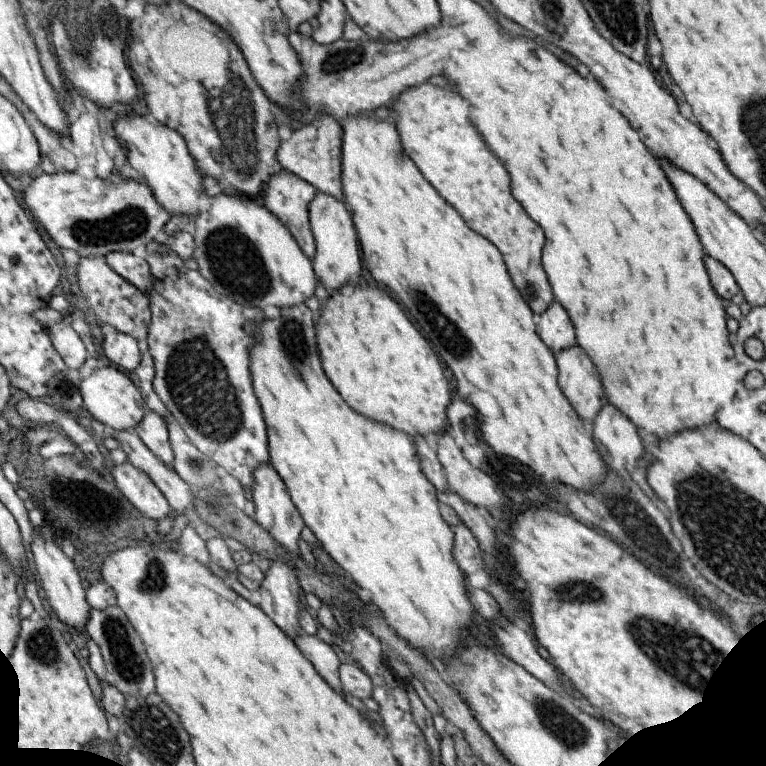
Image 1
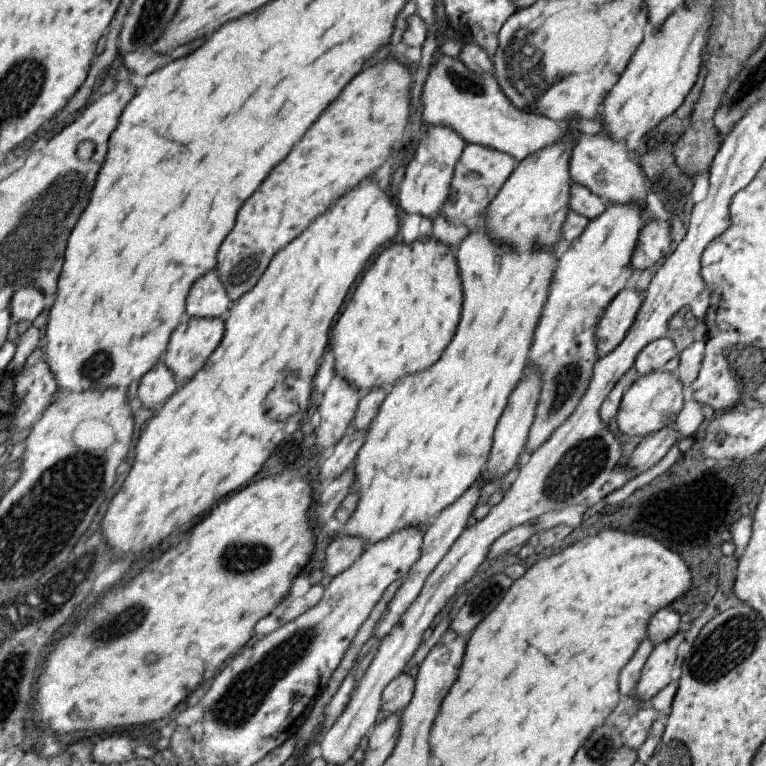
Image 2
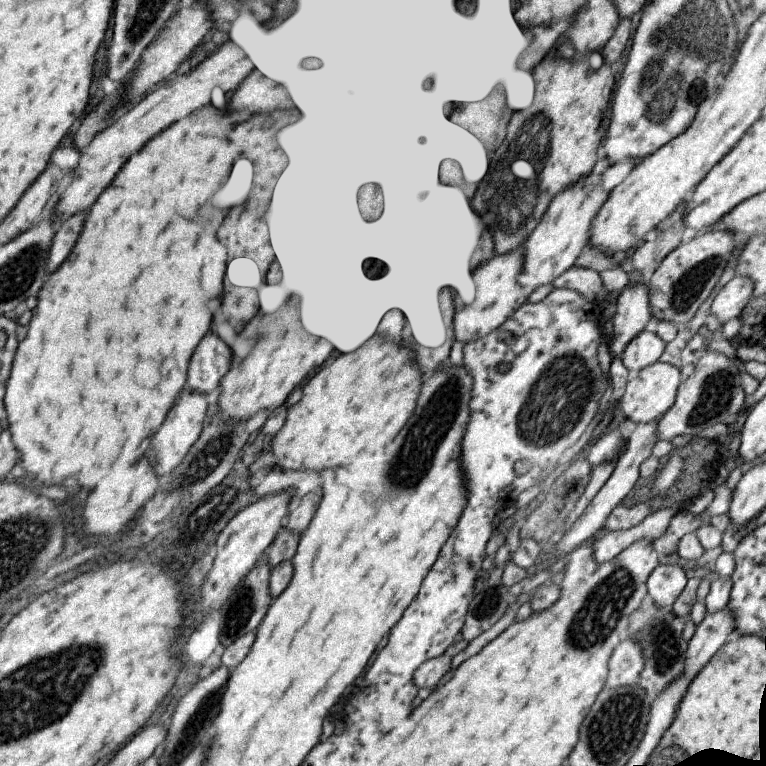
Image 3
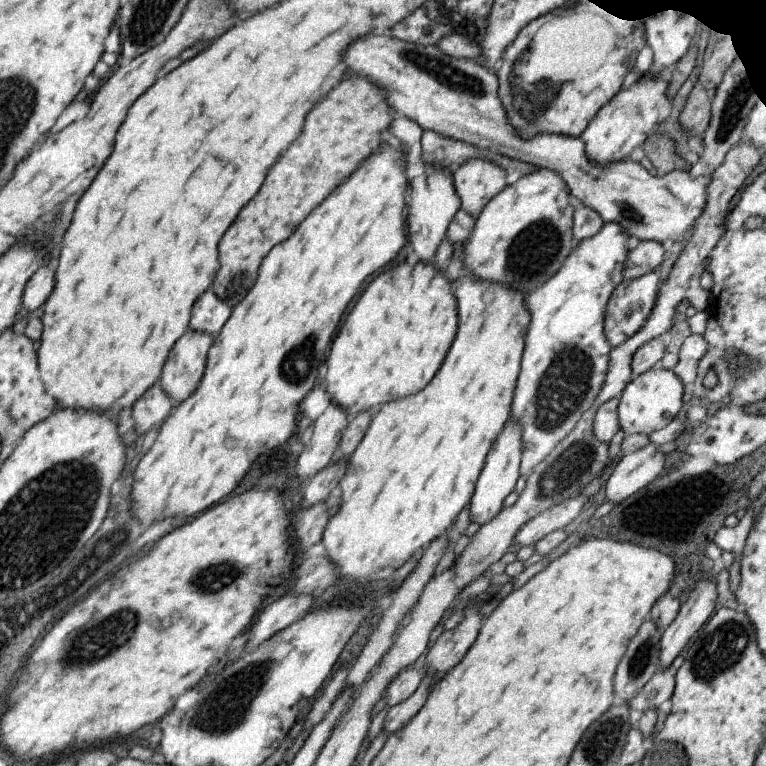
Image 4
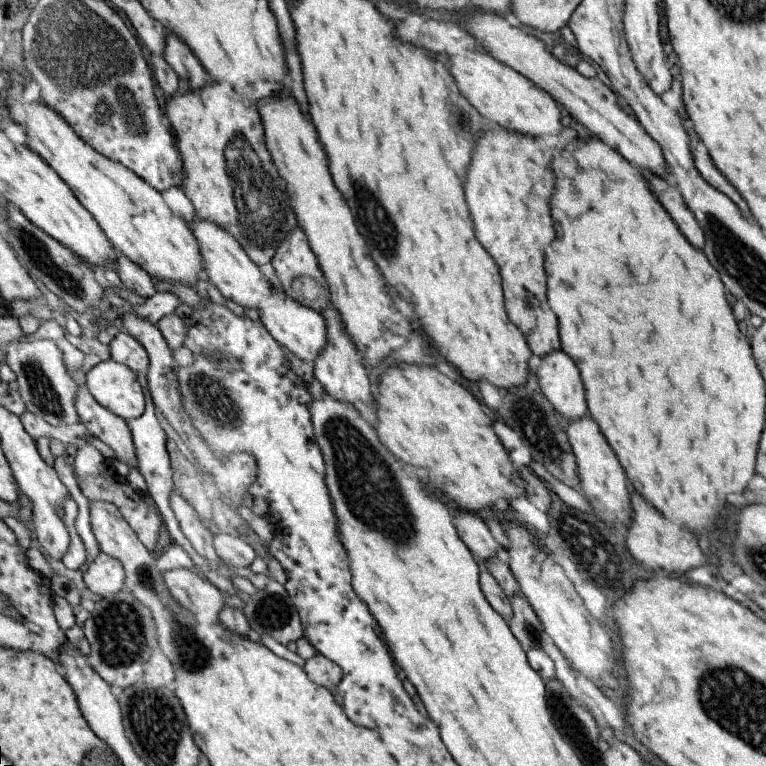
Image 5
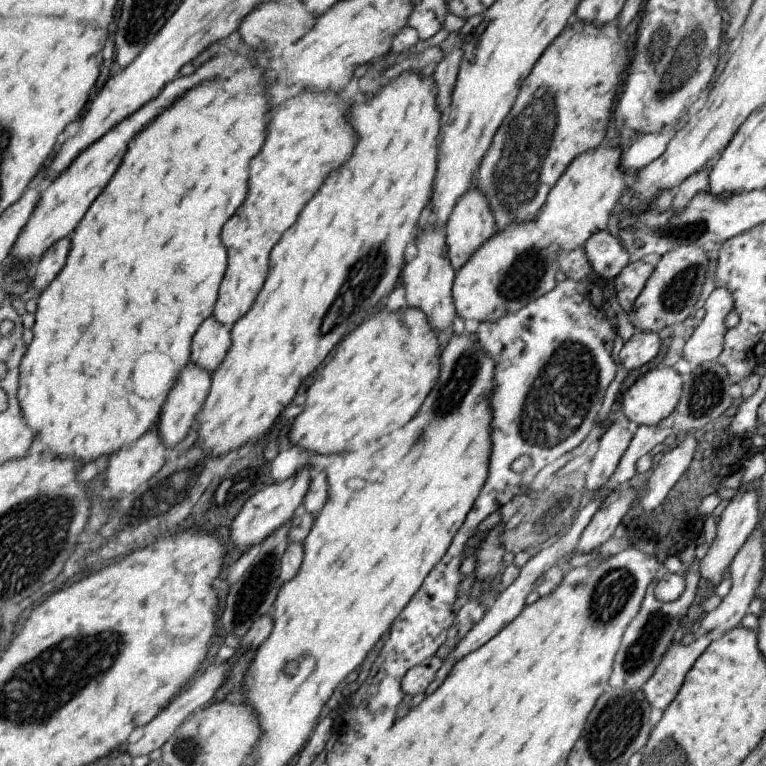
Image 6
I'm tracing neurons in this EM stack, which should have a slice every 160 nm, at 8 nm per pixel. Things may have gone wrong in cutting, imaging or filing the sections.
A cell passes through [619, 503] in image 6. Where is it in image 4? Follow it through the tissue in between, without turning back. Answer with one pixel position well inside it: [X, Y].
[637, 470]

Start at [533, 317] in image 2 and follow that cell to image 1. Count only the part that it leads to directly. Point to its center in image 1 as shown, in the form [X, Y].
[359, 485]

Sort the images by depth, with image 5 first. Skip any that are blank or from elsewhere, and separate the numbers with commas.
5, 3, 6, 1, 4, 2

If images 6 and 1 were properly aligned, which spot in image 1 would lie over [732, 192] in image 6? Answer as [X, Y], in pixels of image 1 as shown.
[33, 192]

